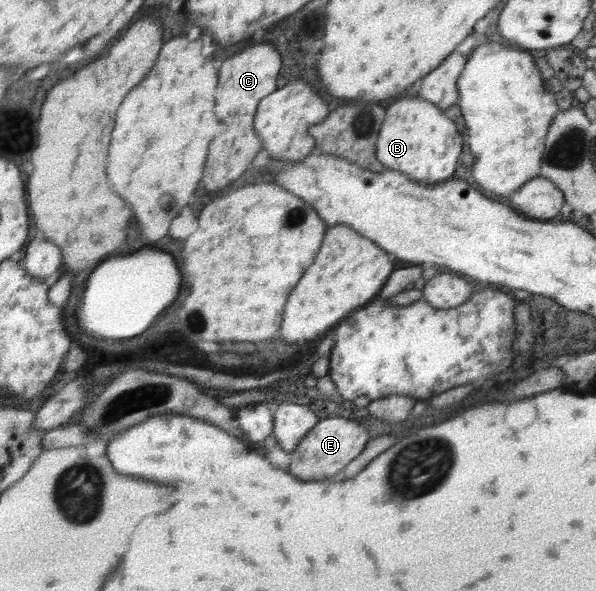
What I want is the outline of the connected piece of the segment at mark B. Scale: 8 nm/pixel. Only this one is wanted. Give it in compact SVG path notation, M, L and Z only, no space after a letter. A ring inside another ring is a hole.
M404 97L398 99L385 110L385 118L382 123L377 138L377 159L383 164L384 168L397 170L407 174L411 179L424 183L425 185L433 185L441 183L447 178L452 177L458 166L458 155L462 152L462 135L458 133L456 125L449 120L444 110L438 108L436 104L424 100L422 97Z

